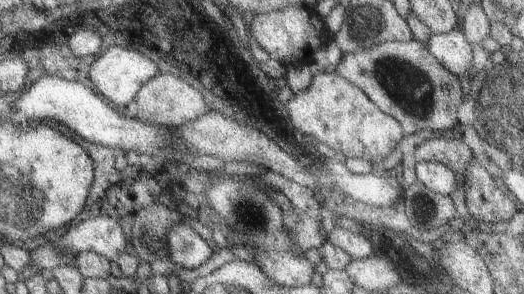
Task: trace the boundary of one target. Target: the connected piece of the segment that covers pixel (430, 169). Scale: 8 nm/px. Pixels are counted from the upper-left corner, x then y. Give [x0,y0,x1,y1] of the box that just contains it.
[414,161,456,195]

